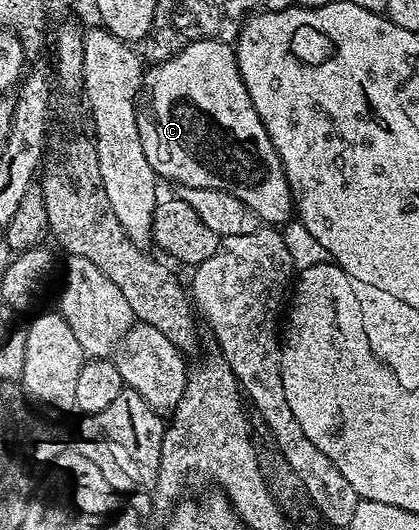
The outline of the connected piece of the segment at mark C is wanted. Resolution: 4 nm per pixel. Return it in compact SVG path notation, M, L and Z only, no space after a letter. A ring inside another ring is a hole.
M198 39L186 43L171 59L148 66L137 110L141 149L145 149L145 157L149 157L149 165L153 165L160 180L172 179L180 188L221 189L233 193L233 197L245 201L267 225L283 225L292 218L293 200L283 162L277 157L277 149L273 149L273 141L261 117L257 117L257 109L253 109L253 101L249 101L249 89L245 89L245 81L241 81L232 44Z

